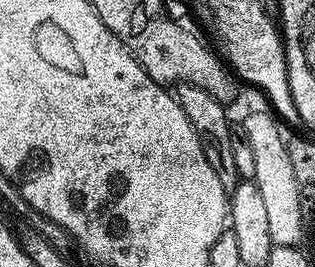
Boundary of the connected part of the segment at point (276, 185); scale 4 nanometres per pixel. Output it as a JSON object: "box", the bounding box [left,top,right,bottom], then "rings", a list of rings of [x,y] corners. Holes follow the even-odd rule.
{"box":[241,110,299,247],"rings":[[[270,110],[251,111],[244,117],[241,130],[253,149],[253,162],[257,165],[254,182],[261,189],[261,202],[265,204],[269,220],[269,237],[276,247],[298,247],[299,244],[299,199],[295,199],[295,178],[291,176],[291,163],[287,163],[288,140],[283,140],[284,128]],[[268,111],[268,112],[267,112]],[[280,127],[280,128],[279,128]]]}

